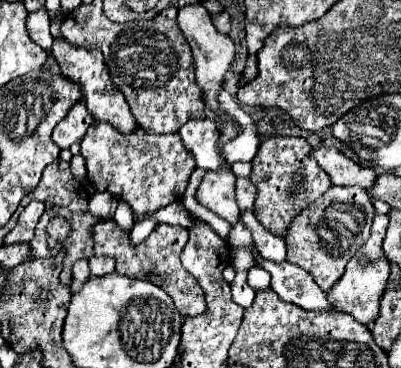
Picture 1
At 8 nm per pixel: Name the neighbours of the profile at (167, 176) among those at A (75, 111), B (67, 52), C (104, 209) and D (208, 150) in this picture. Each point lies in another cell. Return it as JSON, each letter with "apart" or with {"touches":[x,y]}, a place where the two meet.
{"A":{"touches":[86,132]},"B":{"touches":[115,128]},"C":{"touches":[107,192]},"D":{"touches":[186,148]}}

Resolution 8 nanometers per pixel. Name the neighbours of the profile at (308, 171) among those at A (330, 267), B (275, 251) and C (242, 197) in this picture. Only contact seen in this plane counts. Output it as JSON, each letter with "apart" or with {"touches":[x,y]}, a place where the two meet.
{"A":{"touches":[305,208]},"B":{"touches":[265,227]},"C":{"touches":[255,193]}}

